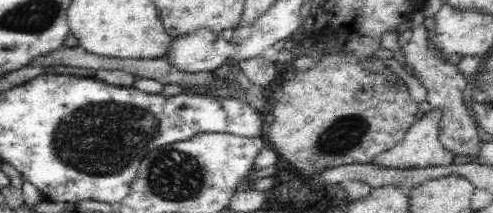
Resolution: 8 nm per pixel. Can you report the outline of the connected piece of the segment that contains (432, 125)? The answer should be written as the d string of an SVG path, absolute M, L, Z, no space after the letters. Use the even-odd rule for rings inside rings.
M434 107L423 119L412 123L396 146L380 153L369 163L378 168L416 170L456 162L456 156L440 146L439 118L439 110Z

